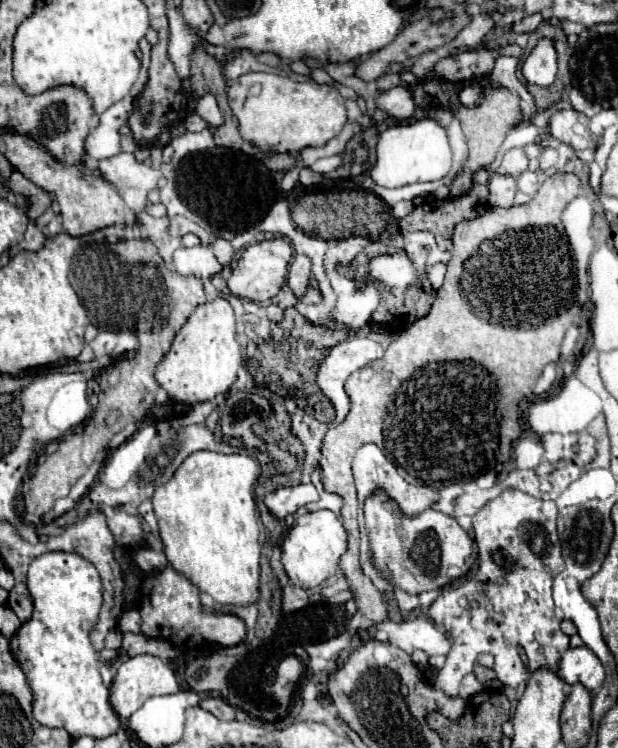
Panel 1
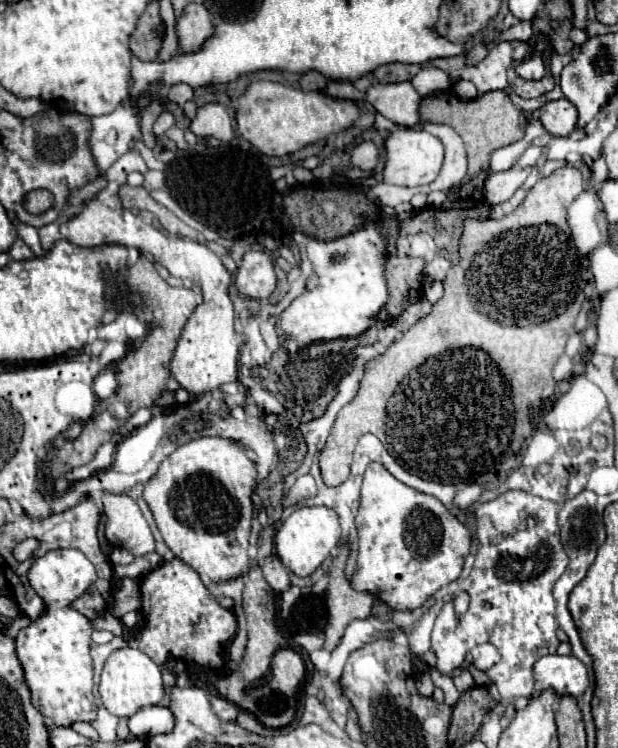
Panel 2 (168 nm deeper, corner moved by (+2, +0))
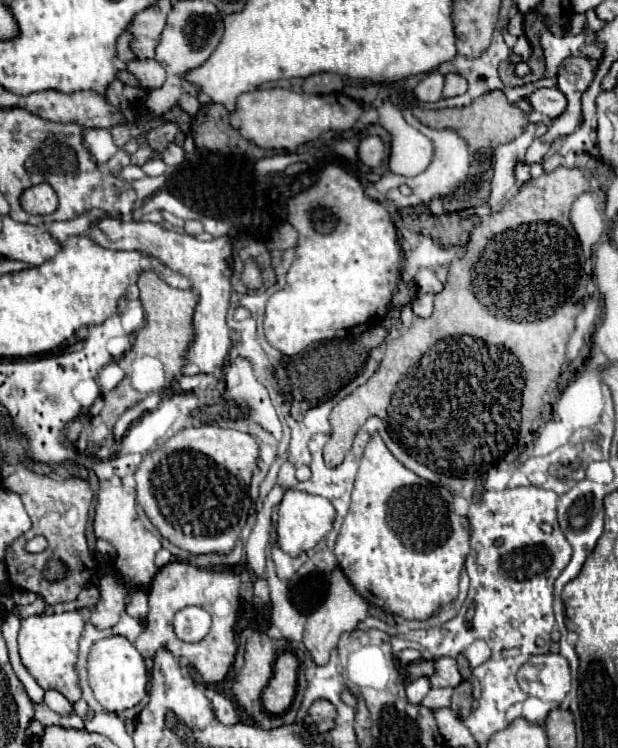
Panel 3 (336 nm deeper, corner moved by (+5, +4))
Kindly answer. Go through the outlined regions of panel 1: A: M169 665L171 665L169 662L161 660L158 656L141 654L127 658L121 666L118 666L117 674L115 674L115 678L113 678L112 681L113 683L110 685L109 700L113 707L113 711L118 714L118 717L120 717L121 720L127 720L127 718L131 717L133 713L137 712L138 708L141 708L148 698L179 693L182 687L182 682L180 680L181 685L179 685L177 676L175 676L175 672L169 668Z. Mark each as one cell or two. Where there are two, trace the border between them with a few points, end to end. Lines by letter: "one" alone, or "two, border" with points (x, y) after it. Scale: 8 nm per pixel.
A: one

